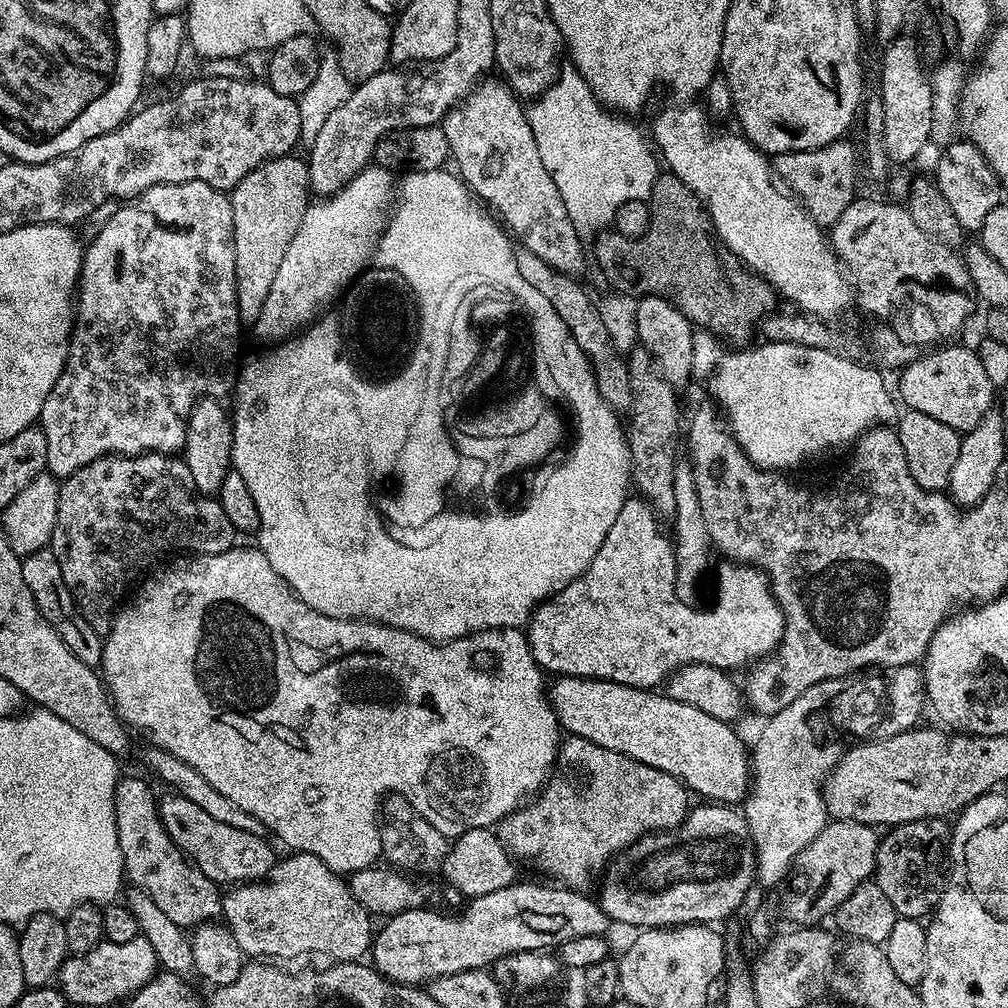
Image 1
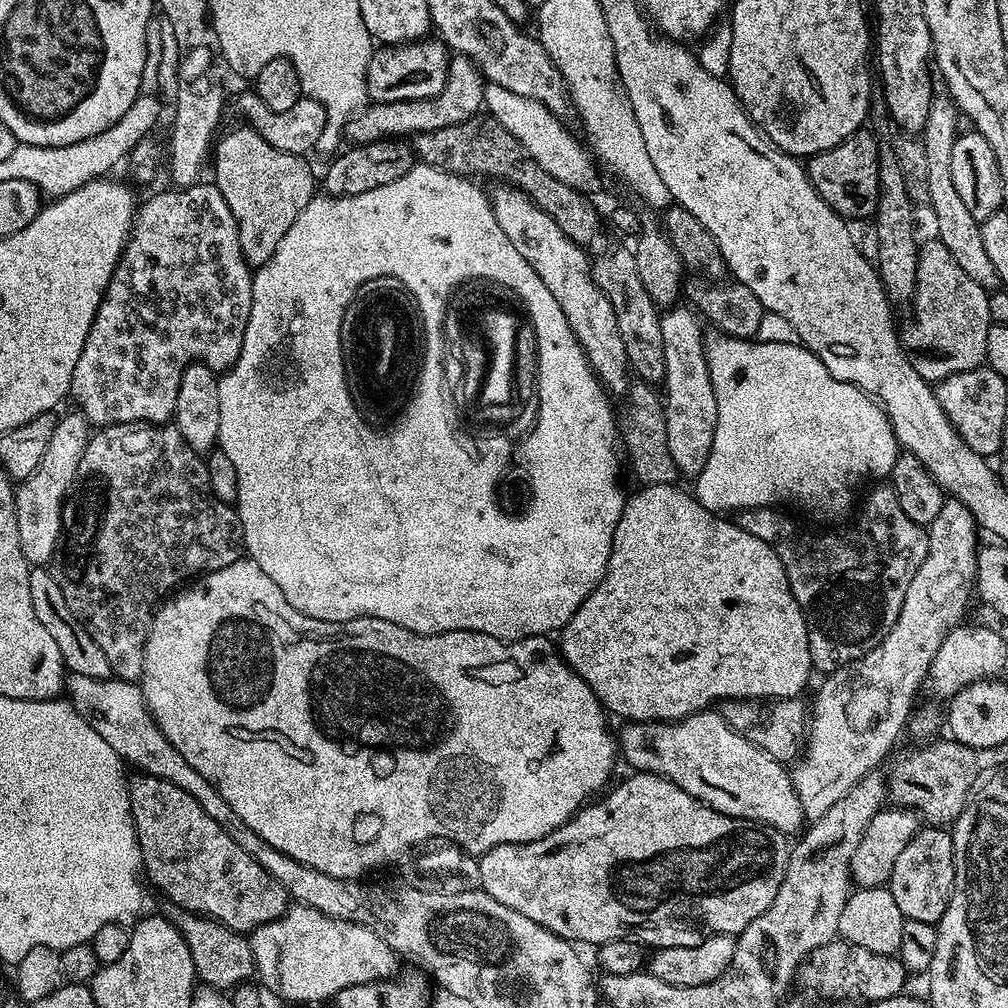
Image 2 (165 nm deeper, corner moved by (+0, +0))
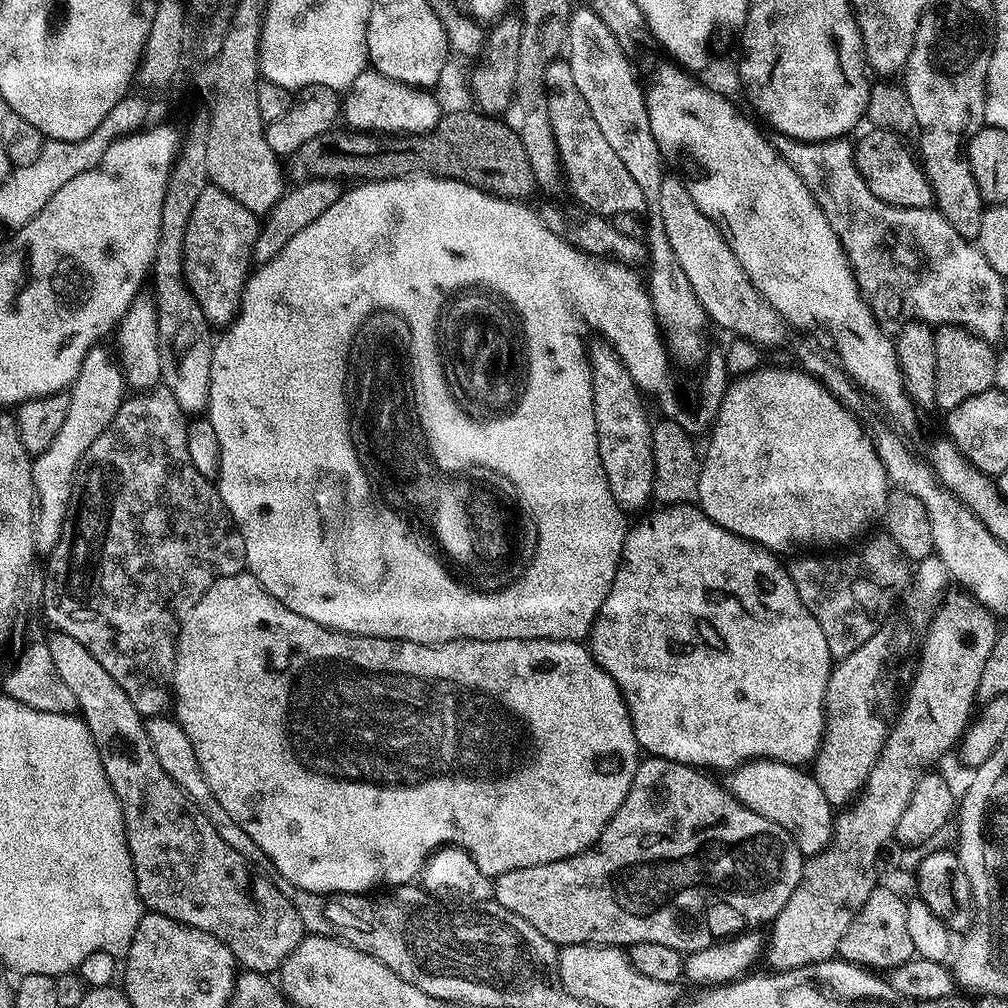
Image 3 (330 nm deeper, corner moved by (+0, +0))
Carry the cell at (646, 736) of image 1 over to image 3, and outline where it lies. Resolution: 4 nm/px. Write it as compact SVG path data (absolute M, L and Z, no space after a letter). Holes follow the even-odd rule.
M750 760L735 769L731 776L732 797L754 810L754 814L762 814L762 818L770 818L770 822L782 826L782 830L794 838L801 856L816 856L831 842L834 806L826 794L818 790L818 782L803 767L777 760Z

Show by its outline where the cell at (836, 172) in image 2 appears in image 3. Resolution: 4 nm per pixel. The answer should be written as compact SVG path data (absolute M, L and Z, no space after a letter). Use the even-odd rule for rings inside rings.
M875 126L869 127L867 129L869 132L865 134L864 137L861 138L860 141L855 141L854 144L854 159L856 162L856 169L858 170L858 174L862 174L862 178L866 182L866 186L870 186L870 194L874 194L874 198L878 198L882 202L886 202L890 206L894 206L895 208L930 208L933 207L934 201L932 199L932 187L930 186L930 182L928 181L927 176L924 175L924 169L918 163L917 157L915 155L912 156L908 153L908 148L903 144L901 137L897 135L895 132L889 132L887 128L878 128Z

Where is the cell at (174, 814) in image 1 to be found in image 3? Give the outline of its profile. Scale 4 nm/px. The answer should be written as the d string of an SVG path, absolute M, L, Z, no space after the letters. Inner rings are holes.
M59 630L49 632L46 643L50 658L54 658L54 666L62 682L66 682L74 693L83 722L100 749L106 778L124 808L124 829L136 875L136 895L141 905L149 912L160 912L186 926L214 934L214 938L218 938L232 952L241 969L275 973L283 966L286 957L304 941L306 933L302 918L298 918L298 910L294 910L292 903L267 875L254 871L247 858L238 854L238 850L222 838L204 811L173 782L166 770L162 770L162 762L158 762L158 754L154 754L154 746L150 742L145 717L134 710L134 702L130 702L130 698L126 698L126 690L122 690L122 686L106 674L102 662L98 662L98 658L94 658L94 654L78 642L78 638L70 638Z

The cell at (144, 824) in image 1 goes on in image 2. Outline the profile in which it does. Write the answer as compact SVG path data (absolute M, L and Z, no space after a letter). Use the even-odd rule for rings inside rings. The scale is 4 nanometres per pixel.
M176 910L173 913L171 913L170 919L182 934L186 946L190 946L196 975L207 987L235 990L241 984L249 983L253 979L256 963L247 935L234 932L226 926L222 926L218 921L210 920L206 916L198 916L194 912Z

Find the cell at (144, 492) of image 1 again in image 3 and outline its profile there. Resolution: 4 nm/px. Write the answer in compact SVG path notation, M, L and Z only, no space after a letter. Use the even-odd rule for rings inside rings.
M157 386L141 394L129 395L121 402L118 414L114 414L110 426L106 426L106 430L102 430L98 438L94 438L94 446L86 450L80 465L76 468L65 522L71 525L68 558L62 562L59 569L60 589L53 594L52 601L48 605L45 603L42 608L43 615L45 617L48 615L55 629L66 633L70 638L78 638L78 642L82 642L82 646L86 646L86 650L90 650L90 654L94 654L94 658L102 662L106 674L110 674L110 678L114 678L114 682L118 682L118 686L126 690L126 698L134 702L134 710L138 710L145 718L161 715L167 709L164 707L167 704L169 707L173 699L172 671L176 669L176 637L180 634L182 618L187 616L216 580L223 576L238 574L248 567L246 542L232 520L232 515L228 513L228 507L222 502L219 487L202 474L198 474L194 462L190 462L189 423L189 417L182 410L182 406L178 406L174 394L170 394L170 390L163 386Z

